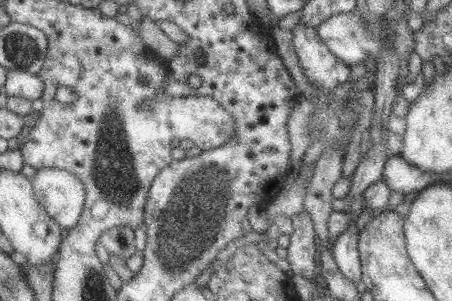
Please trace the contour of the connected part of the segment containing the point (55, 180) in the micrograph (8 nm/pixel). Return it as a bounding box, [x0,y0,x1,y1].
[34,168,88,230]

